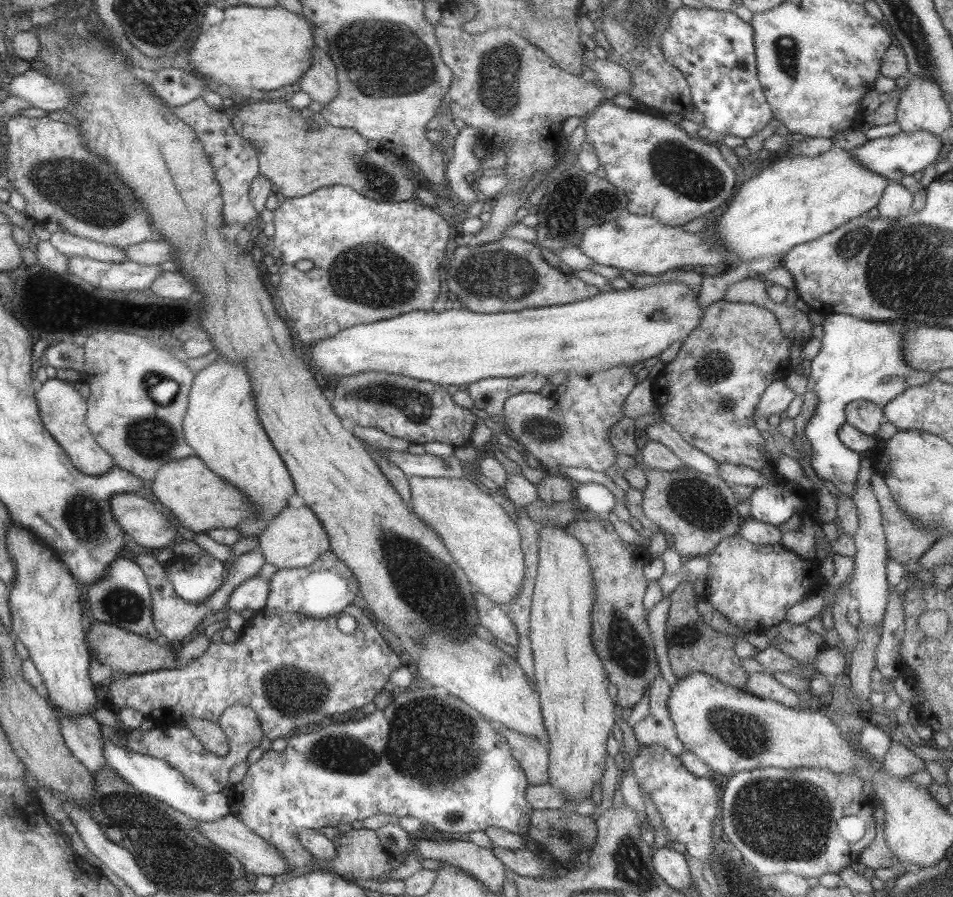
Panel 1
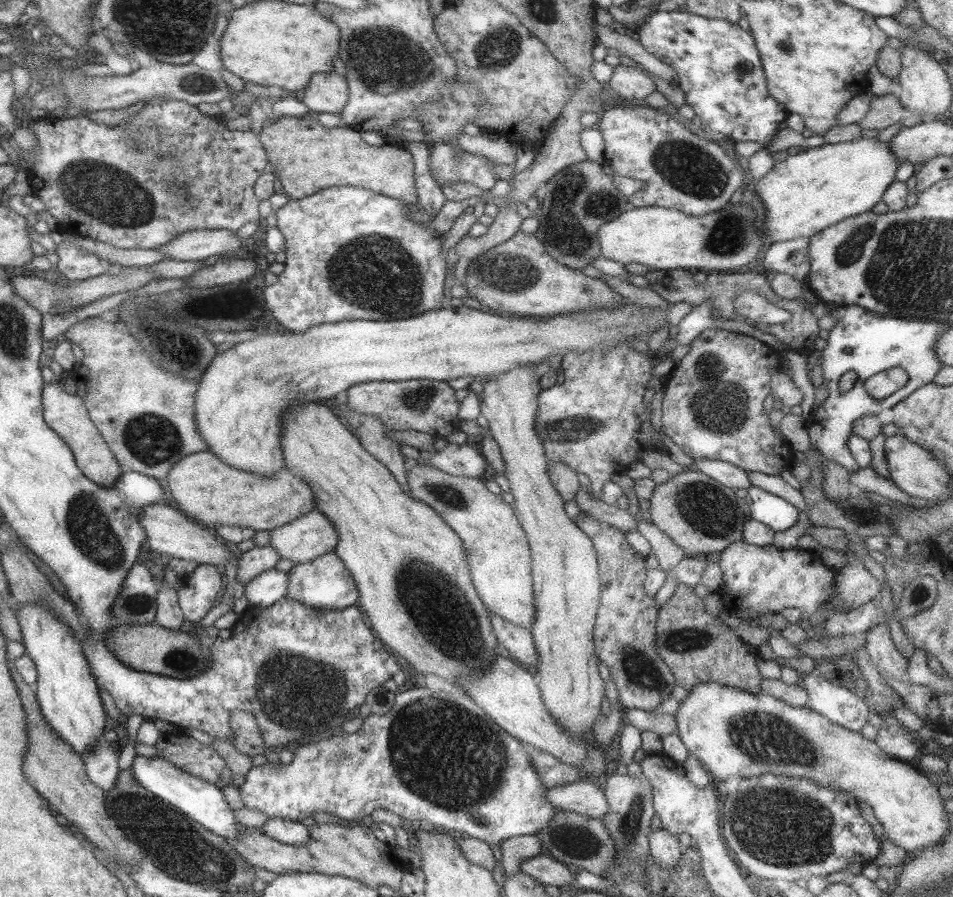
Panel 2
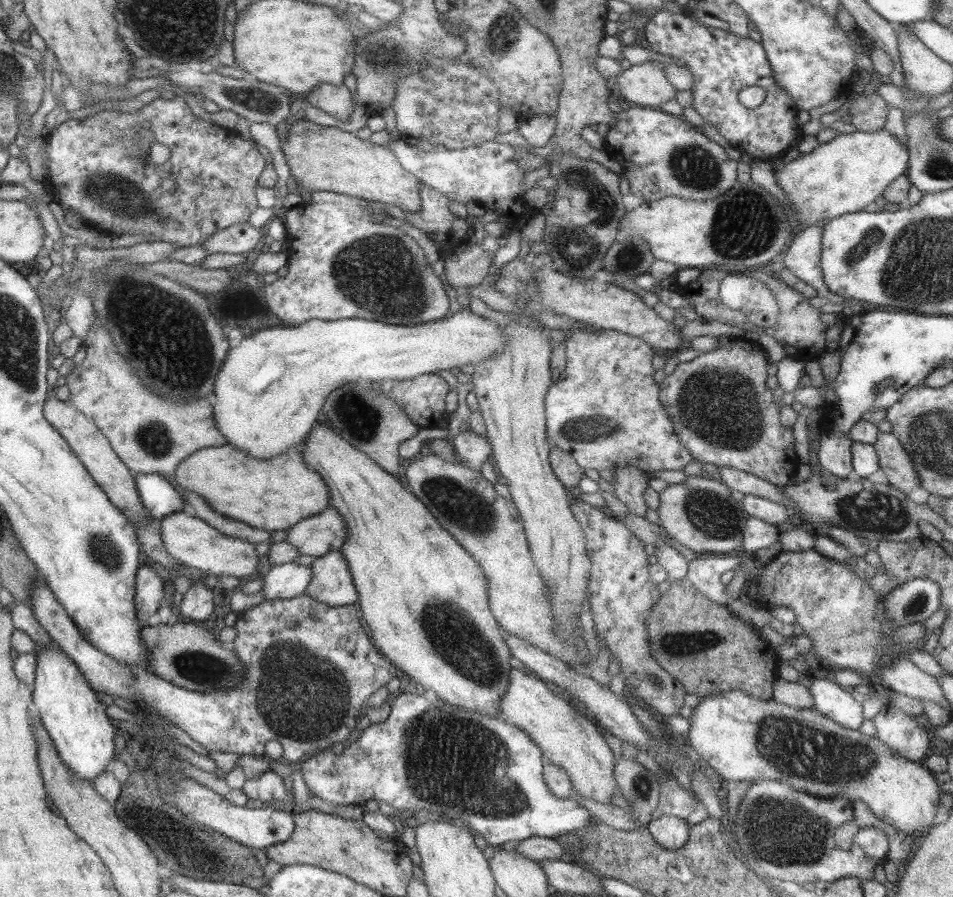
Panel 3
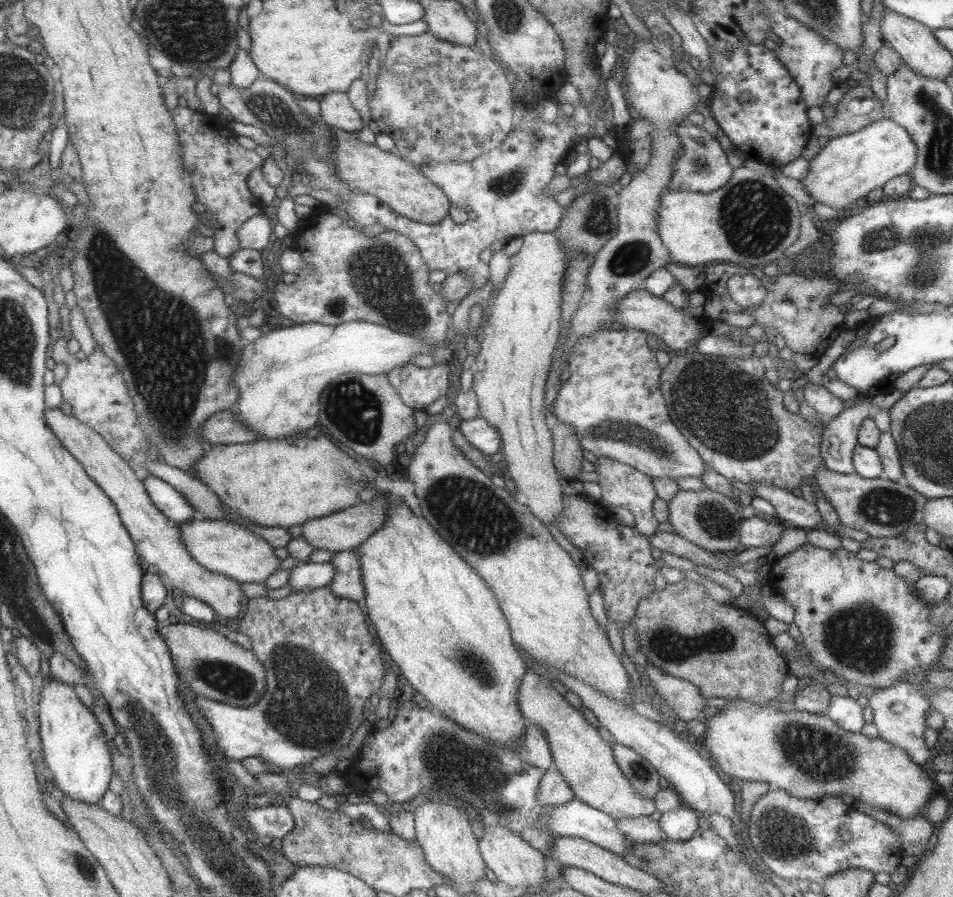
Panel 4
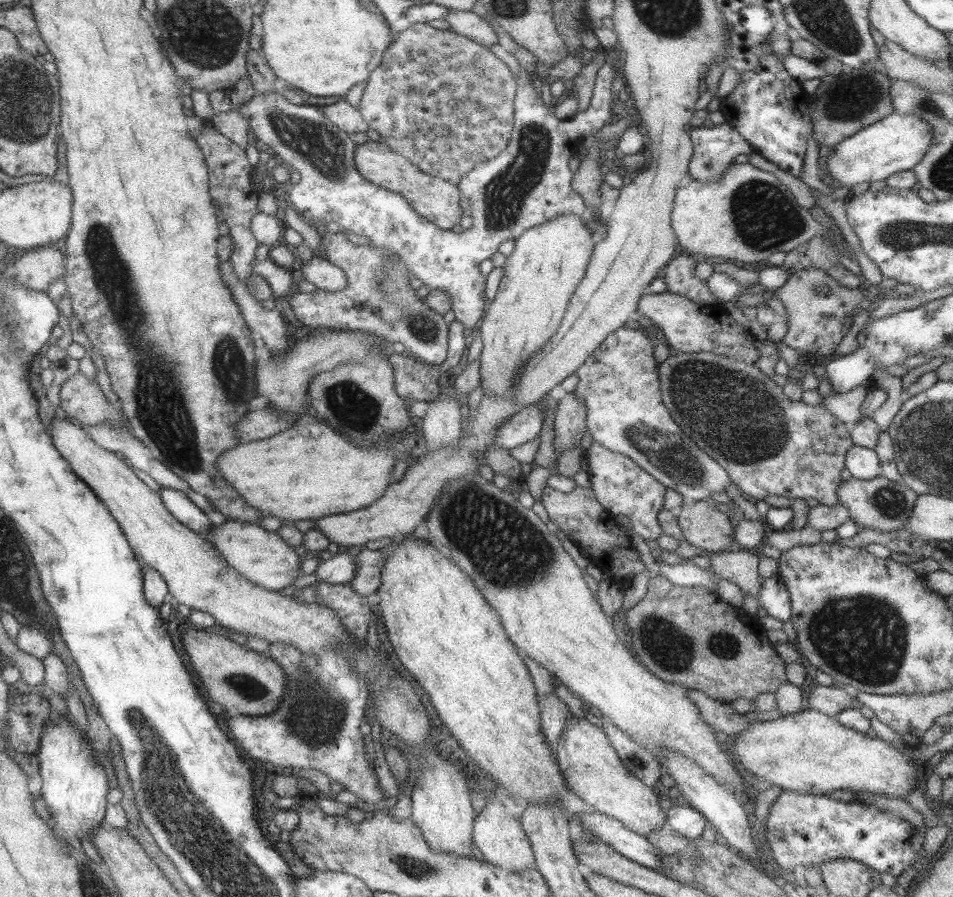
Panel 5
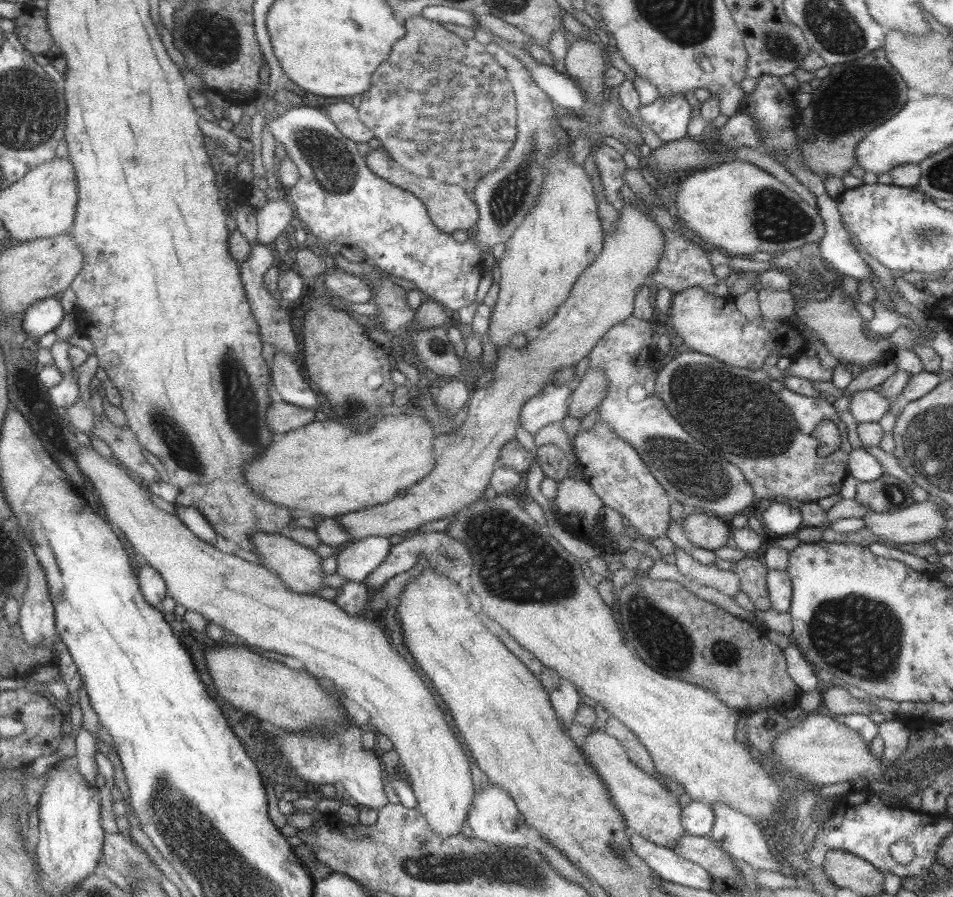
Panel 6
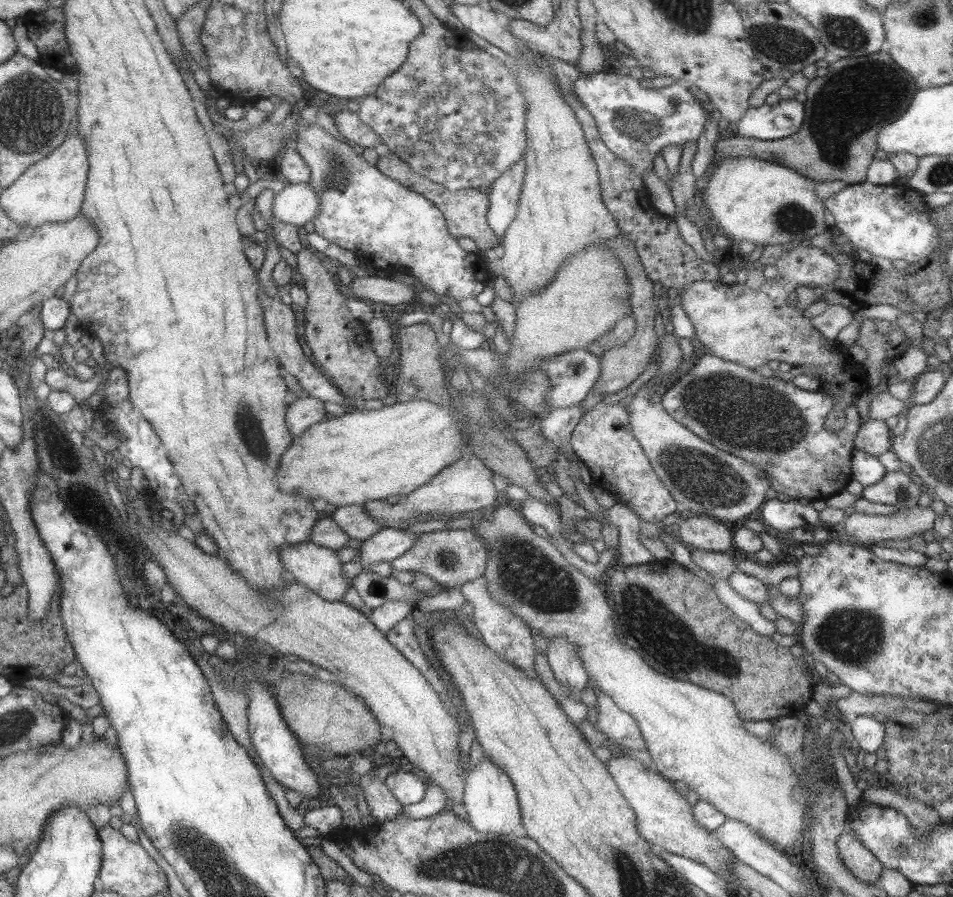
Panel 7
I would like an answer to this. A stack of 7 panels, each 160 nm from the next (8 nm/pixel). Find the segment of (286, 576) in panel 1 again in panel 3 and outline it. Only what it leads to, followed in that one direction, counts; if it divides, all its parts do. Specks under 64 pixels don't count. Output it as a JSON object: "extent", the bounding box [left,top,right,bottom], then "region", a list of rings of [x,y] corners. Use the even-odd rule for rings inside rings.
{"extent":[304,550,358,606],"region":[[[338,550],[315,557],[309,566],[311,580],[304,594],[329,606],[353,604],[358,599],[347,561]]]}

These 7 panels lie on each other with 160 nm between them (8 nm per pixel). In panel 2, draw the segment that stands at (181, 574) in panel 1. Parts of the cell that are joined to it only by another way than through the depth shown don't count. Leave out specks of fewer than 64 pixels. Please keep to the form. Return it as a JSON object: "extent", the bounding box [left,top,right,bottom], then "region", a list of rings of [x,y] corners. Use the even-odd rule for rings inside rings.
{"extent":[176,564,221,622],"region":[[[199,564],[191,576],[180,579],[181,585],[176,591],[178,605],[185,620],[198,622],[217,598],[221,588],[221,572],[215,566]]]}

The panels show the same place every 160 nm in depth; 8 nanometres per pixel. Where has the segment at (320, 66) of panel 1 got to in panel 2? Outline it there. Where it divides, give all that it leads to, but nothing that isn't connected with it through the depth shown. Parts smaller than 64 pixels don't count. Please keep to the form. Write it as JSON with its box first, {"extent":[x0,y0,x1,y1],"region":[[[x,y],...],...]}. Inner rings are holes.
{"extent":[302,70,348,114],"region":[[[333,70],[313,74],[303,90],[302,103],[313,112],[339,114],[348,99],[345,78]]]}

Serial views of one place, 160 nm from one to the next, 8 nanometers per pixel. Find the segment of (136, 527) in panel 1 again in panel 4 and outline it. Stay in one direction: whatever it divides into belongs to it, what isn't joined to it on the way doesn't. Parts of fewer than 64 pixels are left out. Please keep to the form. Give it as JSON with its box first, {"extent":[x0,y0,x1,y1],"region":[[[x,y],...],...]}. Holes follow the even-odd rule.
{"extent":[178,517,280,582],"region":[[[196,517],[189,522],[178,524],[181,541],[191,559],[205,570],[221,574],[229,579],[242,582],[263,582],[277,570],[280,560],[274,556],[273,547],[261,537],[245,531],[241,525],[231,521],[207,520]]]}

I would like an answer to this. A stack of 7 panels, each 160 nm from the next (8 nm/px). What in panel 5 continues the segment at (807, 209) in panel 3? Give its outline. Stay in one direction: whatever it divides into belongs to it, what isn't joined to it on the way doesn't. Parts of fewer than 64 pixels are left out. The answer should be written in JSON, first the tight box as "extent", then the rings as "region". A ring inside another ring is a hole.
{"extent":[823,113,931,187],"region":[[[889,113],[889,116],[860,128],[856,134],[831,146],[830,155],[823,164],[837,186],[851,187],[860,182],[885,180],[894,172],[912,170],[929,150],[931,139],[930,126],[924,120],[910,114]]]}

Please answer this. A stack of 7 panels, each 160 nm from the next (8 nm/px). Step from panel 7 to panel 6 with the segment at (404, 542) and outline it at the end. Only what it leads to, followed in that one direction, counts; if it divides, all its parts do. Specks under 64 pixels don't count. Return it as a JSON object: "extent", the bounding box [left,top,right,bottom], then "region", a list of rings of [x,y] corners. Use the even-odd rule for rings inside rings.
{"extent":[335,536,392,583],"region":[[[369,536],[363,540],[351,542],[351,546],[347,546],[339,551],[337,555],[337,568],[335,568],[335,573],[345,581],[359,582],[363,583],[365,578],[381,564],[381,560],[387,556],[389,548],[392,547],[389,544],[387,537],[381,536]]]}

